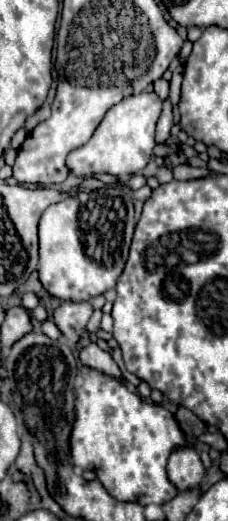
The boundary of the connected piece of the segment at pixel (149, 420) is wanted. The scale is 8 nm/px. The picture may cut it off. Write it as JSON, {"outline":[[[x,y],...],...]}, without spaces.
{"outline":[[[82,368],[80,370],[82,384],[76,388],[76,420],[70,434],[70,456],[72,464],[80,466],[82,470],[94,468],[102,486],[116,498],[124,502],[136,504],[166,504],[174,496],[178,496],[178,488],[168,480],[166,474],[166,460],[170,452],[184,444],[184,434],[174,418],[172,412],[162,408],[160,404],[142,400],[136,392],[130,392],[124,384],[114,380],[112,376],[96,370],[96,368]]]}

